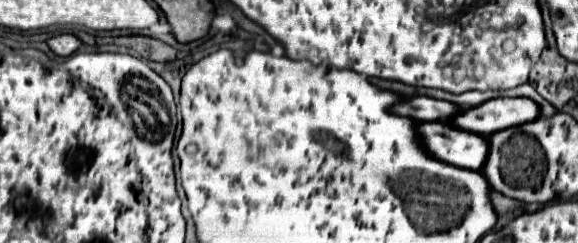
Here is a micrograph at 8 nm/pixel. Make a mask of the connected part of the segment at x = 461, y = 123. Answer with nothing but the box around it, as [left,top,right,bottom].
[452,99,540,137]

